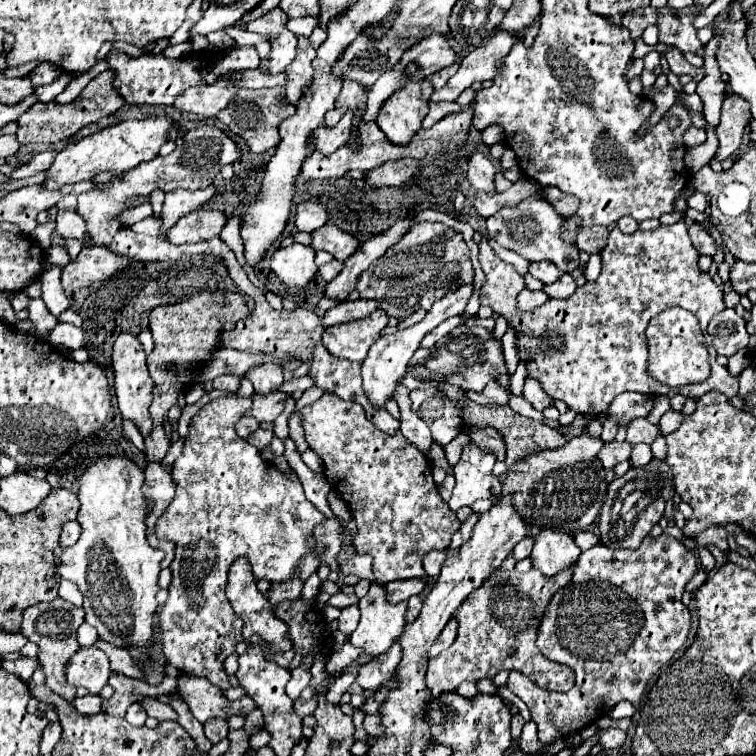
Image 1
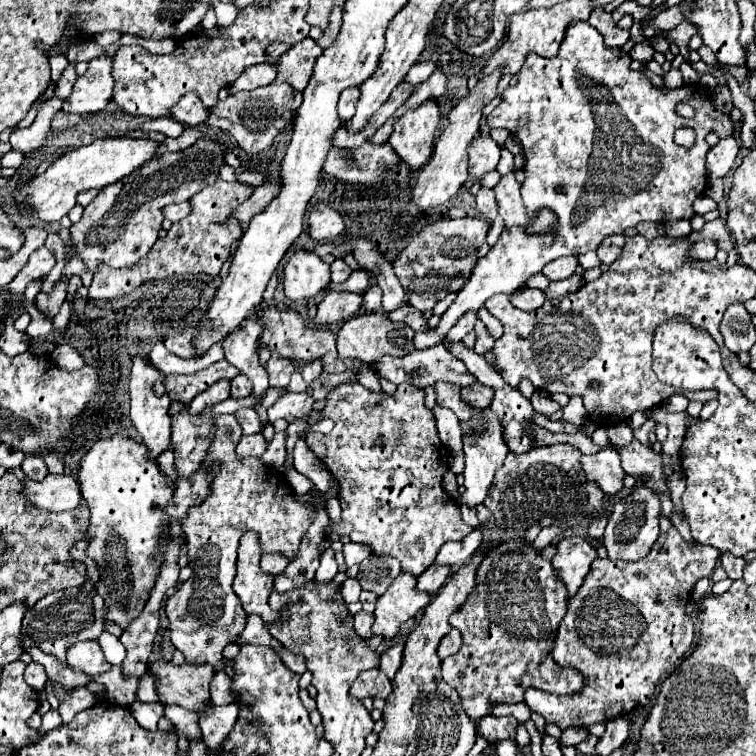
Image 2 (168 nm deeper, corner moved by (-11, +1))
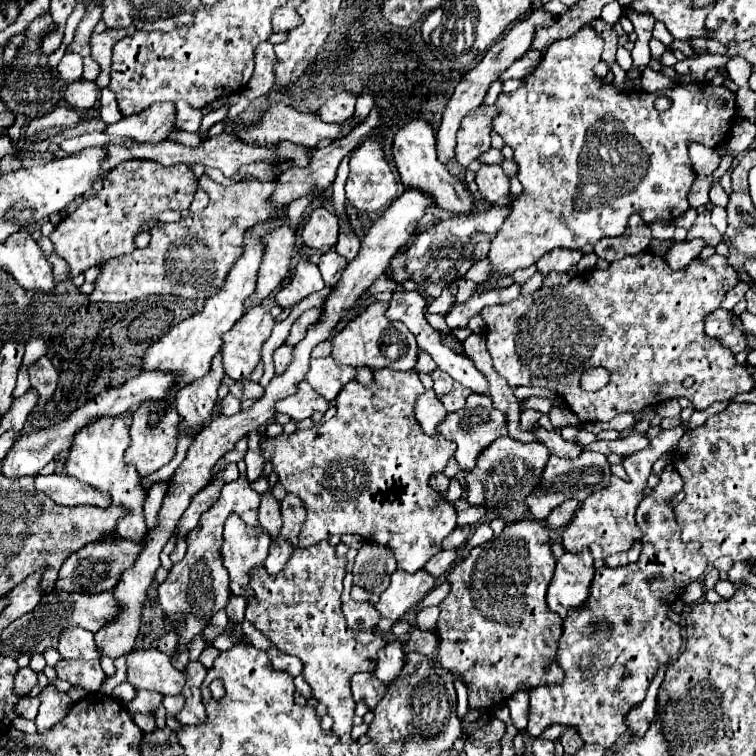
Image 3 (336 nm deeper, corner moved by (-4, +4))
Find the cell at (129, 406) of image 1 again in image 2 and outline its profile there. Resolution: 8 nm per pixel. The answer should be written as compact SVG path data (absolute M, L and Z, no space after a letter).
M143 357L133 359L131 367L131 377L129 377L129 391L131 391L131 421L135 429L141 433L143 443L149 447L147 459L155 461L163 451L171 447L171 417L169 417L169 405L171 399L167 397L155 397L151 385L155 379L159 379L163 373L157 371L151 363L147 363Z

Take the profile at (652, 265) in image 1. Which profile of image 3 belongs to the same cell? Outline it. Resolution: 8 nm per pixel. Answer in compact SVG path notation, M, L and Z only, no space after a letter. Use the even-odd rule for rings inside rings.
M644 250L640 254L634 254L634 256L626 256L622 260L616 260L608 266L608 270L590 270L582 276L574 276L566 286L552 286L552 288L540 288L536 290L534 294L530 296L520 296L520 300L514 300L514 302L506 302L506 304L498 304L498 306L486 306L482 310L482 318L486 322L486 332L484 332L484 338L486 338L486 346L488 346L488 352L492 356L492 362L494 362L494 368L498 370L500 376L504 376L508 380L508 386L516 388L516 386L542 386L542 388L552 388L556 390L564 400L566 404L570 406L570 410L582 420L582 422L592 422L592 420L600 420L600 422L608 422L612 420L616 414L620 412L640 412L642 408L650 406L650 404L660 404L662 400L666 398L678 398L678 396L686 396L696 410L706 410L712 402L724 402L728 398L734 398L738 394L744 394L744 392L750 392L754 390L754 378L752 378L752 370L748 366L742 366L736 362L734 354L726 348L726 346L720 346L720 342L708 338L704 334L704 318L720 308L720 302L726 298L726 292L732 290L734 286L738 284L738 272L726 262L724 256L710 256L706 260L692 260L684 270L672 270L668 266L668 262L662 258L662 256L656 256L652 254L650 250ZM594 366L602 366L610 372L610 382L606 388L602 388L600 392L582 392L578 388L578 382L580 382L580 376L586 368L594 368Z

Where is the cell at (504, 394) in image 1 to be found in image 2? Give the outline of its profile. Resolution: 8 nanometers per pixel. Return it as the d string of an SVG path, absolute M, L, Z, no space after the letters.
M477 381L471 383L469 387L461 387L461 399L463 403L467 403L469 407L477 407L477 409L485 409L491 405L491 389L487 389L485 385L479 385Z

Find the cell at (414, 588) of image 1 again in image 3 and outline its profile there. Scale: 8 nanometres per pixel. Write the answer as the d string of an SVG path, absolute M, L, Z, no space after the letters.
M442 550L440 554L432 556L432 562L428 562L428 566L424 566L424 570L430 572L438 580L446 570L450 570L450 564L454 564L454 560L456 560L454 550Z

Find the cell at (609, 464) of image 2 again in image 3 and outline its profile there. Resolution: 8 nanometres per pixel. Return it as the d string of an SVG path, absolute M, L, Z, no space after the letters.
M586 450L586 452L580 454L580 458L574 458L574 460L564 460L564 458L558 458L558 456L550 456L550 460L544 468L544 474L542 474L540 488L526 498L526 506L530 508L530 514L536 520L542 522L556 504L560 504L564 500L570 500L570 498L576 498L576 500L582 502L584 498L588 498L588 494L608 486L610 476L612 476L610 464L608 464L606 456L600 454L600 452Z

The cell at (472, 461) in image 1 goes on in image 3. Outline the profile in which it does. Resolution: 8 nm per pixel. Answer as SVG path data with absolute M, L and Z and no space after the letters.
M470 394L468 400L466 400L466 406L454 414L448 414L444 418L444 422L440 424L438 432L452 440L458 448L456 448L456 462L460 464L460 472L458 472L458 480L464 480L466 474L470 470L476 468L476 458L484 452L484 446L490 446L496 438L500 436L506 436L508 434L508 428L506 428L506 418L502 412L498 412L492 404L492 398L490 396L480 396L480 394Z

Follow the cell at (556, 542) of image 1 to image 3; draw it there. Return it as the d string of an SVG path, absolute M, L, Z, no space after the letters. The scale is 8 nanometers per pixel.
M588 550L582 552L564 552L556 560L556 570L552 582L548 586L546 602L552 612L558 612L566 618L570 606L580 606L590 594L590 582L594 576L592 554Z

